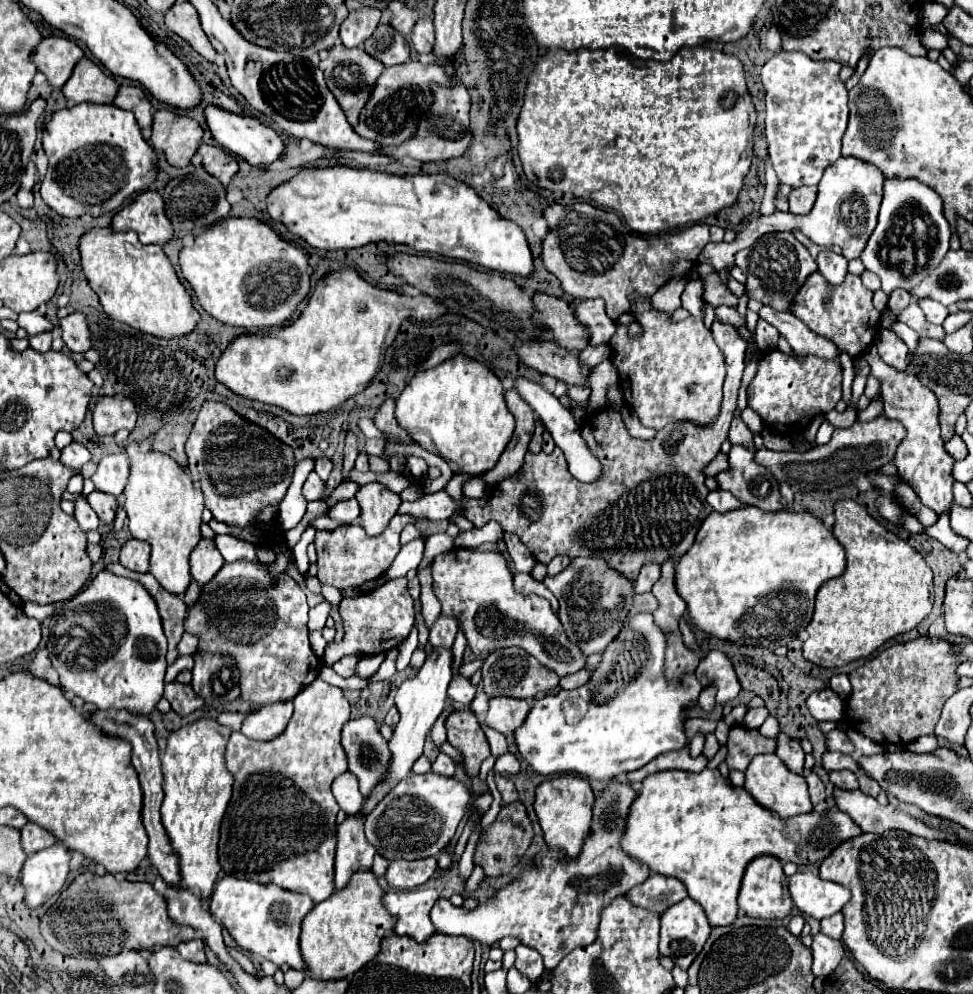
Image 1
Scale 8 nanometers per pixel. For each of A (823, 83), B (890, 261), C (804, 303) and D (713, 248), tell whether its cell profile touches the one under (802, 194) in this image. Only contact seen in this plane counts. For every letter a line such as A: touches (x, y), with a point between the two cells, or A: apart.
A: touches (805, 186)
B: apart
C: apart
D: touches (812, 206)

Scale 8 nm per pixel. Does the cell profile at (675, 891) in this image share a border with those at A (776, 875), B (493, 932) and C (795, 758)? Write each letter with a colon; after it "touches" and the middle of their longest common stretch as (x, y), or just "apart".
A: touches (676, 879)
B: touches (638, 884)
C: apart

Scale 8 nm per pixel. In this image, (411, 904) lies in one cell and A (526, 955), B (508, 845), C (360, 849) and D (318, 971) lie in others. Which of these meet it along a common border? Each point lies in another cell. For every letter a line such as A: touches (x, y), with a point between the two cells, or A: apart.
A: apart
B: apart
C: apart
D: touches (389, 912)

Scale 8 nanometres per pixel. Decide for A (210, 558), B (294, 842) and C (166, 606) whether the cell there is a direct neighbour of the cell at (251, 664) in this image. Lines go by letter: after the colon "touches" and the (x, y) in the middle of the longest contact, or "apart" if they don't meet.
A: touches (214, 575)
B: touches (304, 688)
C: touches (184, 619)

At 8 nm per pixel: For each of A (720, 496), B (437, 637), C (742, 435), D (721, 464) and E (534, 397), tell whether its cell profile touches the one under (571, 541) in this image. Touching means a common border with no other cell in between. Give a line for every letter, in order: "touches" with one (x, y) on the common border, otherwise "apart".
A: touches (708, 502)
B: apart
C: touches (728, 428)
D: touches (708, 463)
E: touches (590, 451)

